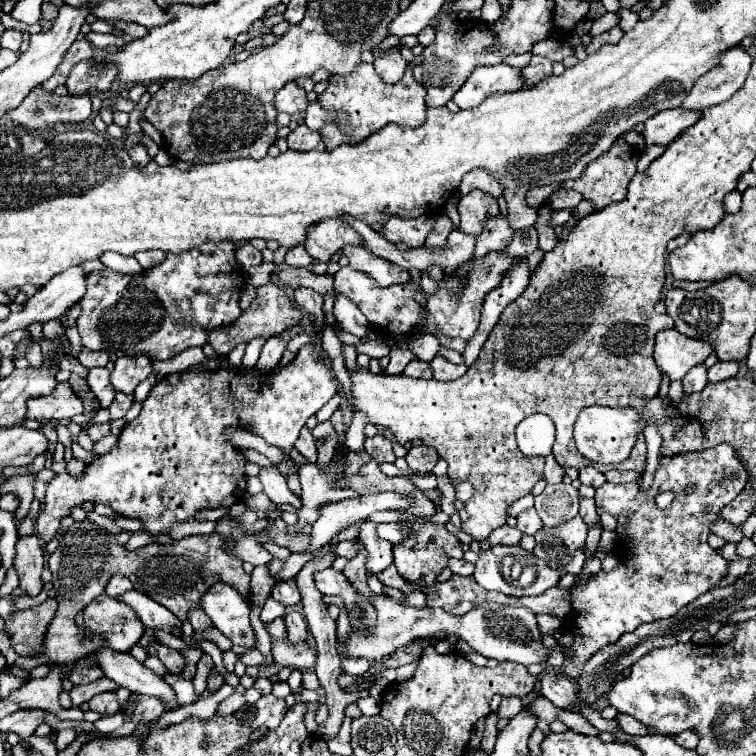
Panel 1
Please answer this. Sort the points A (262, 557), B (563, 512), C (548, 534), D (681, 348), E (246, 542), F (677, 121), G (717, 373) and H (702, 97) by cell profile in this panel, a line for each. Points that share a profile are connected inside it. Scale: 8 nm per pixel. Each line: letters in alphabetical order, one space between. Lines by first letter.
A E
B
C
D
F
G
H

